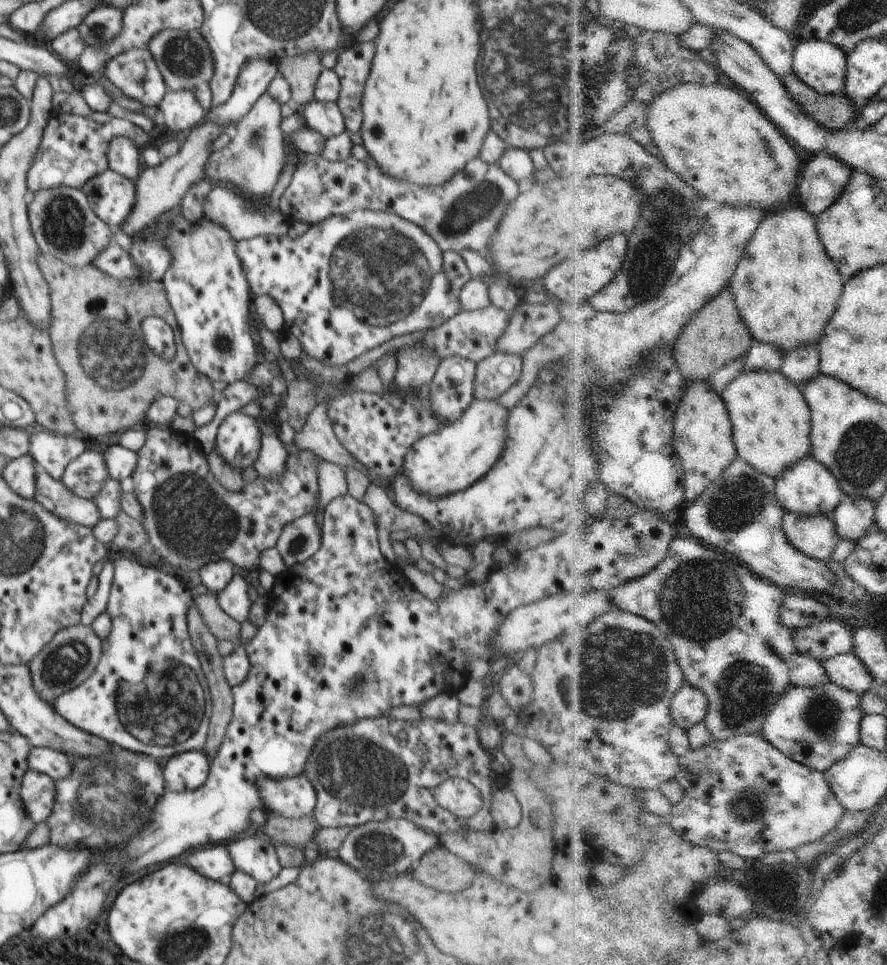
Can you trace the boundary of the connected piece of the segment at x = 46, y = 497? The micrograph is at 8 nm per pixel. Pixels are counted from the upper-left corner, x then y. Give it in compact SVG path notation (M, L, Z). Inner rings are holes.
M37 468L35 485L34 500L70 524L92 528L101 519L92 499L74 494L61 480L51 477L48 472Z

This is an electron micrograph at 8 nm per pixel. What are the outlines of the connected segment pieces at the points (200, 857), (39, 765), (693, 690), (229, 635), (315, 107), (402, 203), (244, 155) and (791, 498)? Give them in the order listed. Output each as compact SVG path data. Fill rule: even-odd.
M208 845L188 854L186 864L196 872L212 880L222 880L235 870L228 849L225 845Z
M31 747L29 768L51 776L55 781L65 779L72 772L72 761L65 752L56 749Z
M686 682L685 687L673 700L672 709L676 724L690 730L709 715L710 703L709 696L702 689Z
M196 593L194 604L201 614L201 619L208 627L208 630L218 639L226 638L234 645L240 644L239 632L241 623L235 621L218 604L217 596L214 593Z
M314 100L306 106L300 106L297 112L302 114L306 126L317 130L326 139L336 137L346 131L341 110L334 102Z
M312 153L300 154L298 164L296 164L293 178L284 192L279 202L279 211L287 216L289 224L295 220L307 222L312 226L332 214L346 215L356 209L370 209L394 213L404 220L414 223L427 232L438 246L446 251L460 253L461 250L475 250L482 256L488 255L489 240L496 232L497 224L504 216L508 204L518 196L518 183L512 180L501 168L499 164L488 164L479 157L472 159L466 166L457 172L449 181L440 186L418 186L417 184L401 181L388 176L376 164L372 157L359 161L353 156L344 159L333 159L328 155L315 155Z
M264 93L250 112L236 123L232 141L223 150L212 152L205 166L205 176L218 184L233 182L252 202L253 196L270 195L284 168L284 134L281 129L281 104L270 93Z
M813 452L776 480L778 498L782 506L792 513L809 517L834 516L846 498L840 480L824 463L813 456Z

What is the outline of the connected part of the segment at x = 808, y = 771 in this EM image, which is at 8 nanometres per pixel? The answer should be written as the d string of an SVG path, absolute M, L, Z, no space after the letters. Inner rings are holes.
M758 733L728 740L715 739L700 750L691 749L681 758L677 779L686 794L684 800L674 806L672 827L692 844L714 849L720 854L730 851L750 862L821 841L844 820L848 811L825 772L795 761Z

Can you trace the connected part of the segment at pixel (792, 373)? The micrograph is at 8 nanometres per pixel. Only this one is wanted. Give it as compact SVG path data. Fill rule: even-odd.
M820 344L799 348L785 358L781 372L800 388L804 389L804 386L808 385L814 377L822 374L819 346Z

